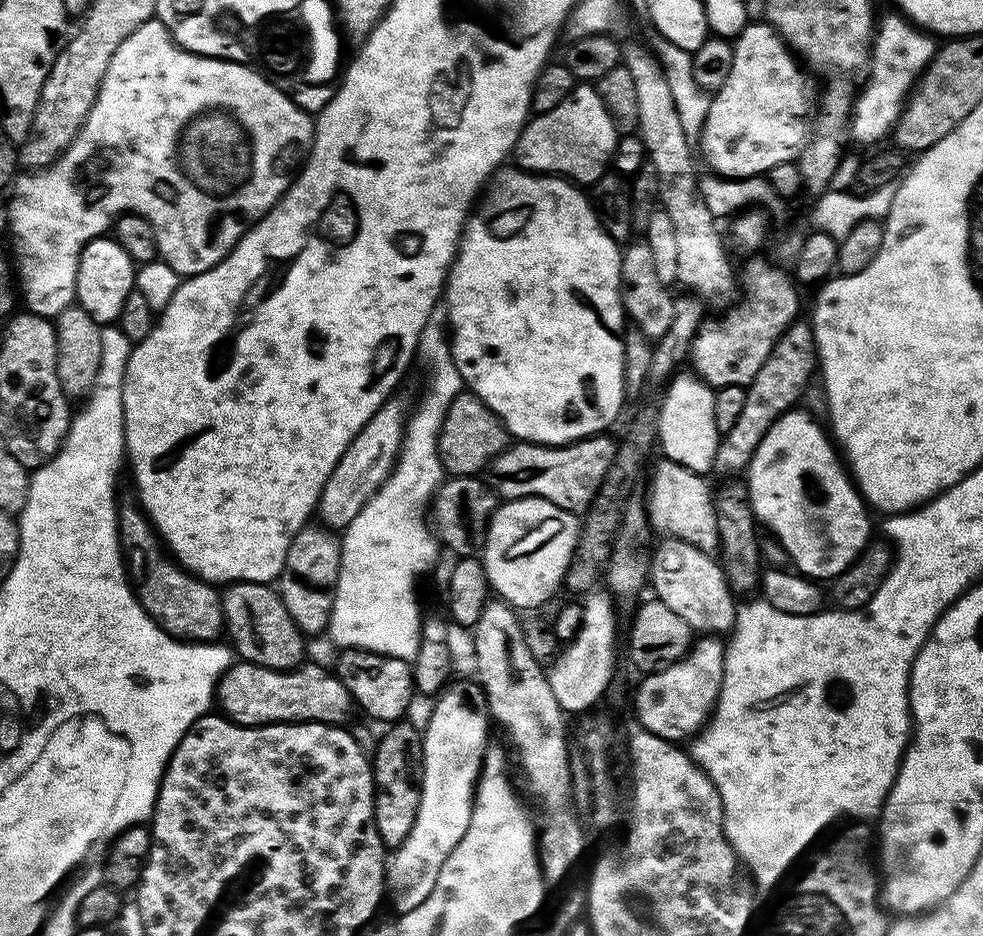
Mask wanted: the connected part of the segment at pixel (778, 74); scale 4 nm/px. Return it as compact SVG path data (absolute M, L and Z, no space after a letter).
M747 24L739 36L735 37L730 74L726 82L722 82L719 90L709 99L708 113L698 133L698 152L699 155L700 152L704 155L705 162L712 167L709 169L721 178L748 180L751 176L763 177L774 166L799 161L800 153L810 139L810 121L814 116L814 101L818 96L817 85L815 88L811 79L813 80L813 77L805 71L801 61L784 43L784 39L772 29L771 24Z

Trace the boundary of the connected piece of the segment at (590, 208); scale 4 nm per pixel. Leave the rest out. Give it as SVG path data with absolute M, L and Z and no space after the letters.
M516 166L511 167L505 167L491 181L486 195L469 215L456 249L456 257L448 269L442 296L446 301L446 324L450 329L452 361L458 366L458 374L464 379L467 391L477 396L501 420L509 437L530 444L573 444L575 440L585 440L587 436L597 436L608 430L626 401L622 335L626 328L626 317L624 303L620 301L621 249L601 226L591 199L585 193L583 196L575 183L555 174L537 174Z

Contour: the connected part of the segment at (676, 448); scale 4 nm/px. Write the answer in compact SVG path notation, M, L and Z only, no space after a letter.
M696 374L673 375L663 389L664 401L659 401L660 417L656 423L658 448L667 459L692 472L708 474L713 471L712 463L722 439L715 424L716 393Z

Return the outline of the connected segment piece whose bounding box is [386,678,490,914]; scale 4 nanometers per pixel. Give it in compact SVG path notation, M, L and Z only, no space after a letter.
M449 679L444 689L435 697L436 705L428 716L428 725L422 728L422 771L420 774L420 805L418 818L414 818L414 826L410 826L410 834L401 842L400 847L391 853L386 864L386 892L392 896L392 904L400 914L414 910L414 906L422 906L426 898L430 898L430 890L434 890L434 882L438 882L438 874L442 874L442 866L446 858L466 834L466 826L470 826L470 814L476 798L476 782L480 779L480 765L484 763L484 754L488 741L488 724L490 711L488 698L475 679Z

